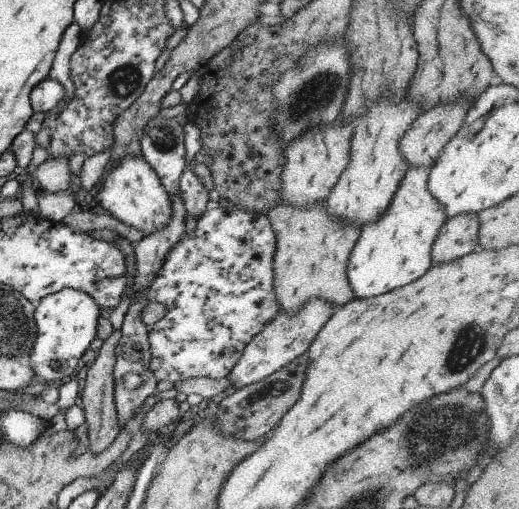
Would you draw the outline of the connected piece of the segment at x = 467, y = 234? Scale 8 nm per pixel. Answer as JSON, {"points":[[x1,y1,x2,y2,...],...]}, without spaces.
{"points":[[476,214,456,215,446,219,431,244,430,259,446,263,474,251,479,222]]}

